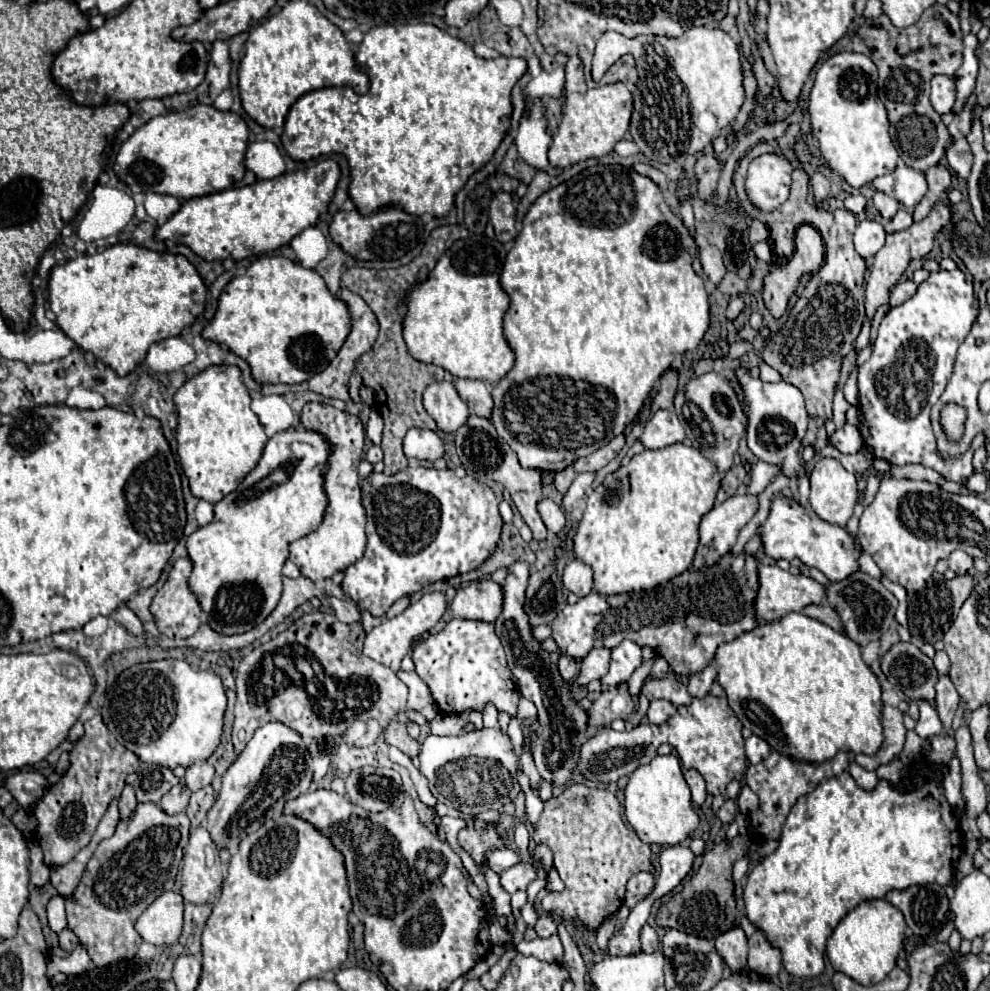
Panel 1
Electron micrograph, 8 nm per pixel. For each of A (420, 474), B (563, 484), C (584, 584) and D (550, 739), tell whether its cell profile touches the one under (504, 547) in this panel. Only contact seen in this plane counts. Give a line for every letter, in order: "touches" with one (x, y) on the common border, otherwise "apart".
A: touches (483, 562)
B: apart
C: apart
D: touches (521, 560)

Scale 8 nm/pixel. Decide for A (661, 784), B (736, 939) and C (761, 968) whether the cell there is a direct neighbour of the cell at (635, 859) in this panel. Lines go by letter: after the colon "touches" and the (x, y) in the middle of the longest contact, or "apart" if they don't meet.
A: touches (639, 836)
B: apart
C: apart

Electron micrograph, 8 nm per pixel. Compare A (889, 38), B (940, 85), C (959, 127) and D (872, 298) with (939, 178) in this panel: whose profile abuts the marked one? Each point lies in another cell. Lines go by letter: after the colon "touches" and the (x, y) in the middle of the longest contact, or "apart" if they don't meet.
A: touches (931, 166)
B: apart
C: apart
D: touches (927, 214)

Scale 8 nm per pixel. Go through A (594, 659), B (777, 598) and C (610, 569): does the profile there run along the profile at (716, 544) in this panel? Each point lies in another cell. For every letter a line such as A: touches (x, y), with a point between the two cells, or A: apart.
A: apart
B: apart
C: touches (698, 534)

